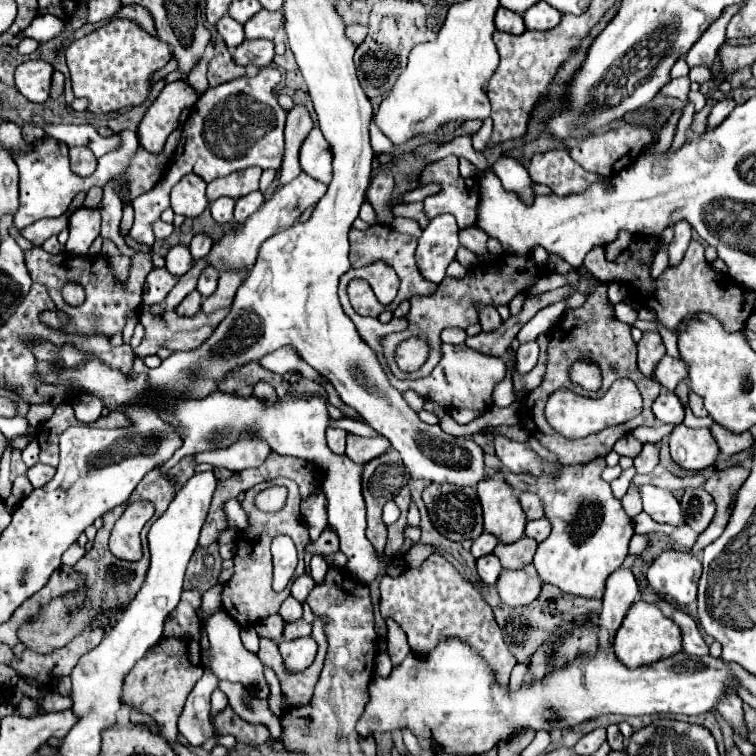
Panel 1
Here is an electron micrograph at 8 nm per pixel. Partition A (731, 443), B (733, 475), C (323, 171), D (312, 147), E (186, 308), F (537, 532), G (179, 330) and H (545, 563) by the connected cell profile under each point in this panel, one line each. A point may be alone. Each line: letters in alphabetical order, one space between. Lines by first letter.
A
B
C D
E
F
G
H

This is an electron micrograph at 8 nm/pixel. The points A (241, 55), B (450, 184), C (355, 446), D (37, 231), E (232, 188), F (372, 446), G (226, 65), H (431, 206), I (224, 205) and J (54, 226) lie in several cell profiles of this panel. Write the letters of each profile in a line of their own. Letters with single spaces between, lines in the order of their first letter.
A
B H
C F
D J
E
G
I

